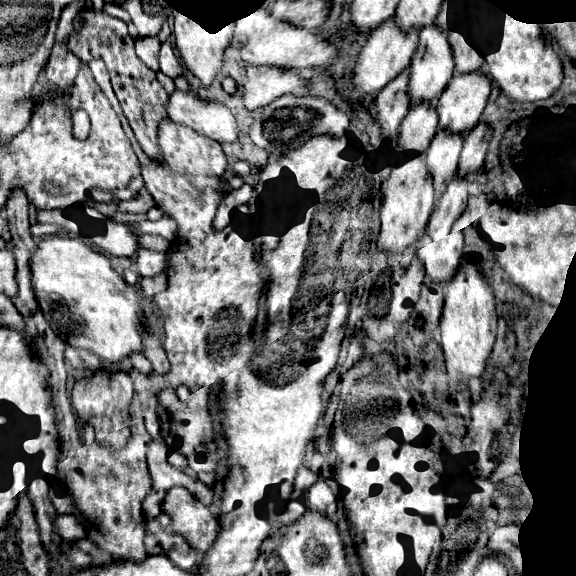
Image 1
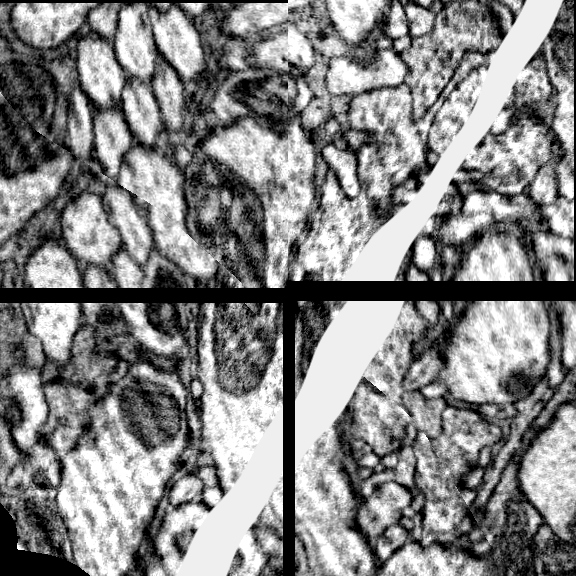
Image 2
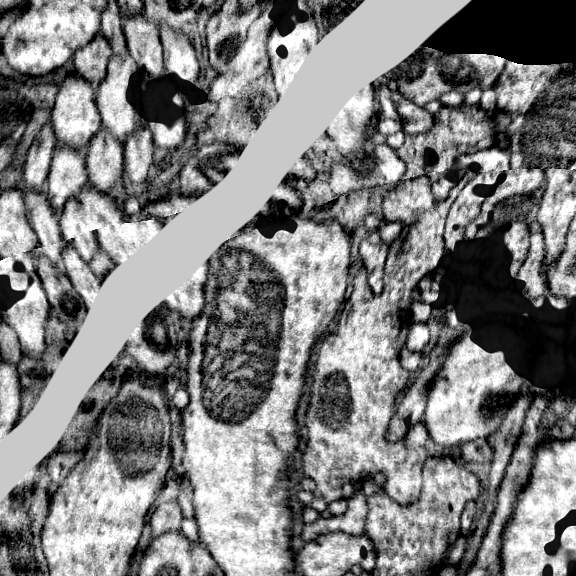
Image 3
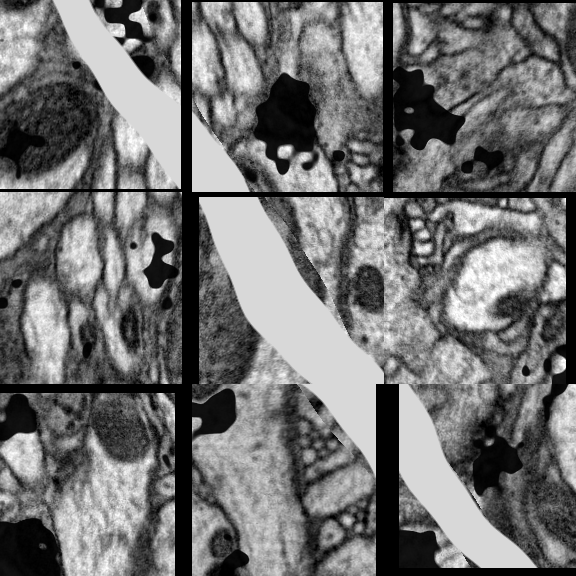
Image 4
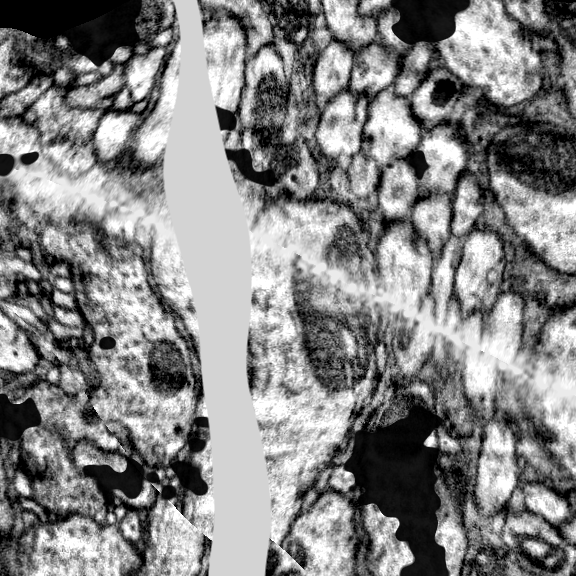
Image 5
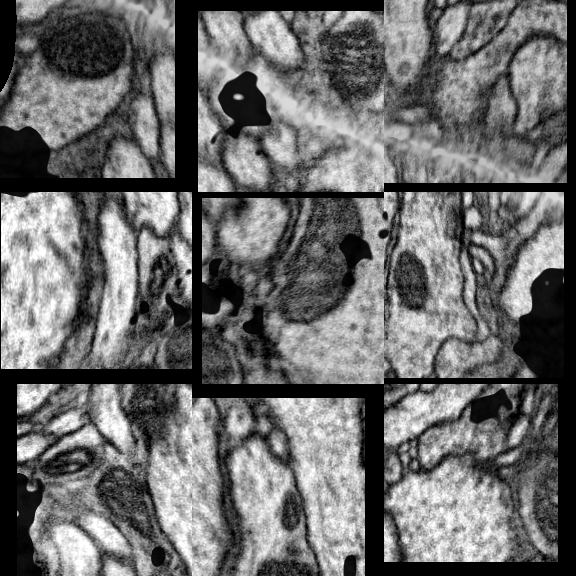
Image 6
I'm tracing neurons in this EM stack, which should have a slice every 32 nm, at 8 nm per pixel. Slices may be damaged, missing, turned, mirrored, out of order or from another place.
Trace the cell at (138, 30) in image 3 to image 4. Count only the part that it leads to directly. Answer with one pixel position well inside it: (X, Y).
(216, 8)

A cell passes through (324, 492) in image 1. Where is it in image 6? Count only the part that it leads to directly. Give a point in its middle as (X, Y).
(242, 421)

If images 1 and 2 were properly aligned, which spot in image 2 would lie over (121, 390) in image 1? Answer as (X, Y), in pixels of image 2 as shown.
(451, 421)

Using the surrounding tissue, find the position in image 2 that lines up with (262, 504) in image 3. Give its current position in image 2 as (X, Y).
(328, 470)

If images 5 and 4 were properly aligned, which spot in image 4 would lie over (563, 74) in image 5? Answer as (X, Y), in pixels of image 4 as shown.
(50, 29)

